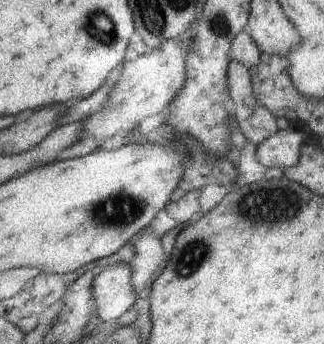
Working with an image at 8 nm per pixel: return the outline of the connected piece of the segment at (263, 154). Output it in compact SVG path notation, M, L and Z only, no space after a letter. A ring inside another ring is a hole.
M289 124L271 137L255 145L255 159L263 167L293 167L299 159L299 147L307 132L299 125Z

